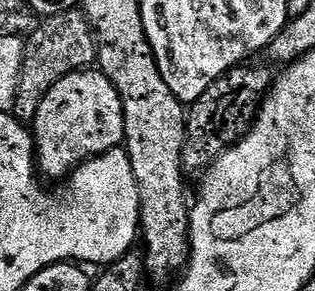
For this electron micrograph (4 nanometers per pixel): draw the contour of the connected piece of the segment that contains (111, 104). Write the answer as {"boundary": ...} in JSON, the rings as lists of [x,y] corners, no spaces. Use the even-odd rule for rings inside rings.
{"boundary":[[[101,70],[76,71],[51,85],[47,97],[43,97],[43,105],[37,107],[31,120],[31,130],[38,172],[46,180],[61,181],[72,175],[79,164],[124,144],[123,101]]]}

